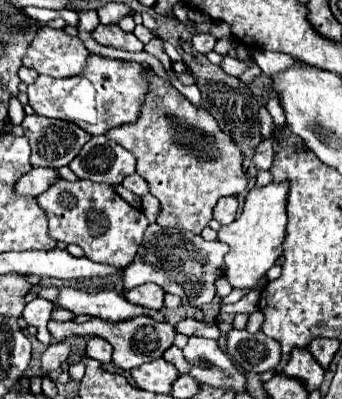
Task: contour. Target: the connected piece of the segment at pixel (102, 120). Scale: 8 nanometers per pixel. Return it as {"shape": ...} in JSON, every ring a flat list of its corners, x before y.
{"shape":[[90,55,88,65,80,75,66,79,38,75,38,79,28,85,28,97,30,107,42,117,76,123,90,135,106,135,106,131,138,119,148,89,150,79,144,75,140,63,110,61,100,55]]}

